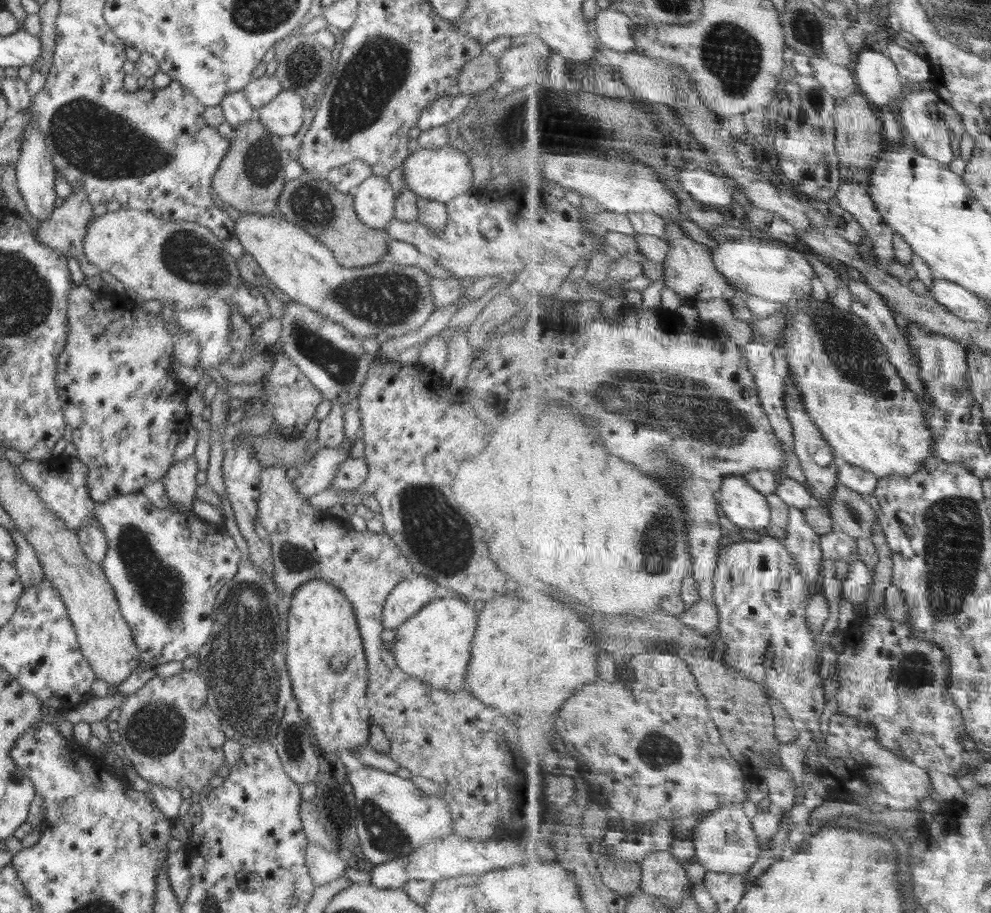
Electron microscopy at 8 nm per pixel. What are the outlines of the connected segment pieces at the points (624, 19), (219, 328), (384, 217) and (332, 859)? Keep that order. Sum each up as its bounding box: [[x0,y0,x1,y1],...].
[[596,6,638,52],[173,298,232,369],[353,175,395,230],[305,843,347,886]]

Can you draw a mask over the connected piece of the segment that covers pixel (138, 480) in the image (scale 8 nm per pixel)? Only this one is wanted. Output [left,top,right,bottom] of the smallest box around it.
[55,280,191,503]

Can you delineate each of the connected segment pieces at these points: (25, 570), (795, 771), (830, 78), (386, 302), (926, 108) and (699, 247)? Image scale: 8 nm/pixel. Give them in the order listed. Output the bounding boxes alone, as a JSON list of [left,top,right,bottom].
[[11,529,45,587],[780,729,812,790],[810,57,860,99],[233,211,436,345],[901,82,956,166],[663,237,740,299]]

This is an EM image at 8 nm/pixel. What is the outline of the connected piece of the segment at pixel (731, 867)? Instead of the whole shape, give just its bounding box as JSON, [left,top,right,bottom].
[694,803,762,874]

